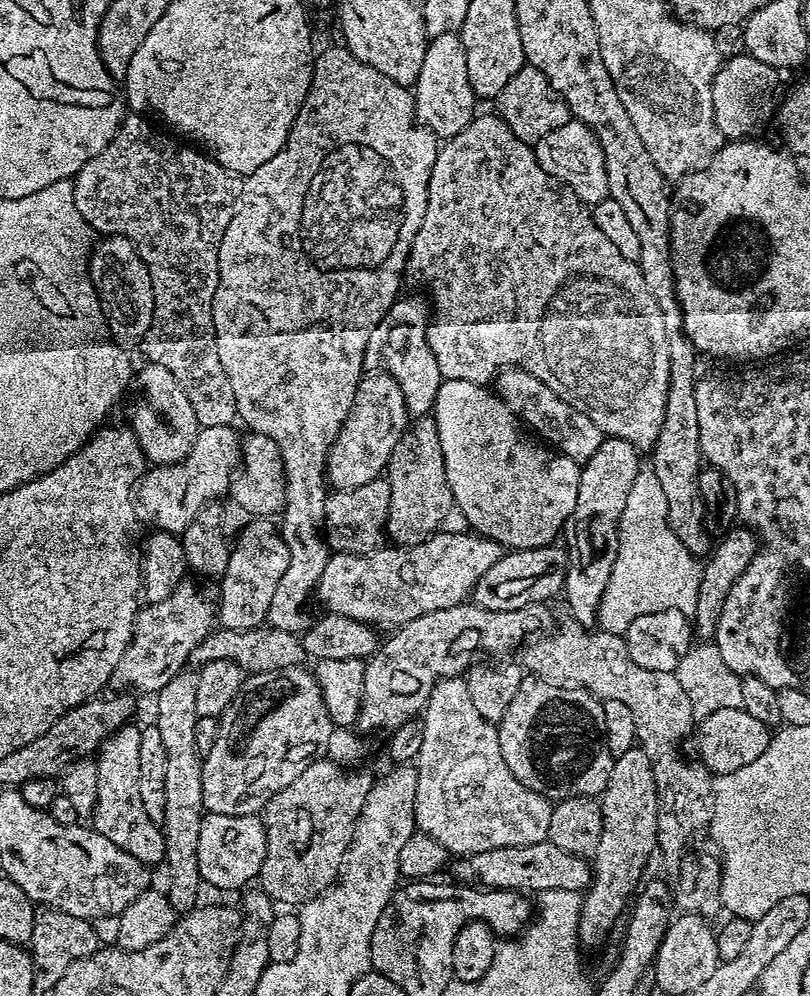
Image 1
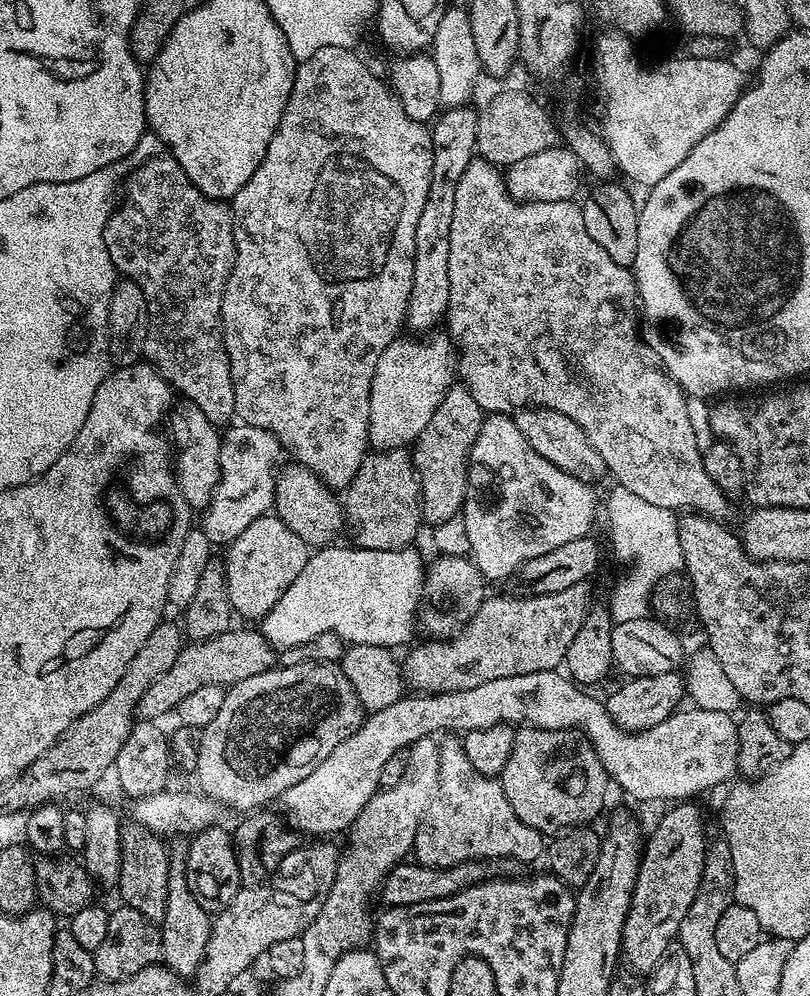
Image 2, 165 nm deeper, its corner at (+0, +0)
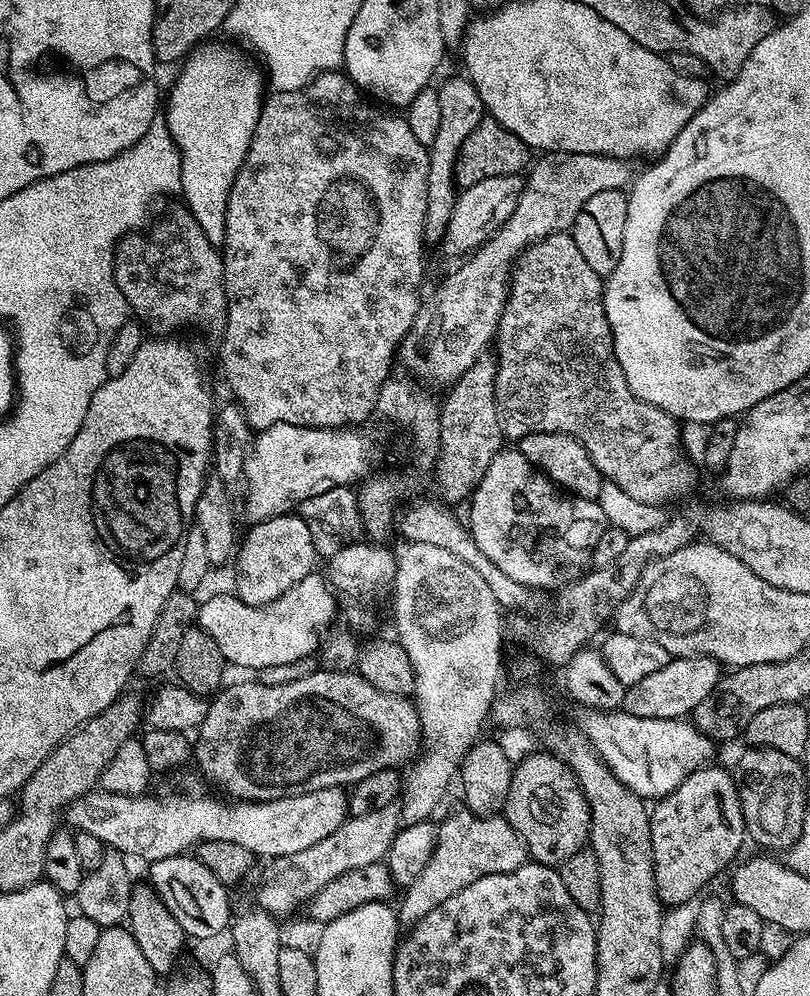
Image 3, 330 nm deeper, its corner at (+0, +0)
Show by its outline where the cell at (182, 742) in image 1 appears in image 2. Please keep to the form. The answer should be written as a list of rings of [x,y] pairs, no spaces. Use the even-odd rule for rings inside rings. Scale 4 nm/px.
[[[183,851],[171,853],[168,861],[168,881],[166,882],[166,910],[158,927],[162,938],[163,963],[181,977],[188,978],[200,969],[206,954],[208,939],[212,933],[213,917],[205,908],[200,897],[192,891],[186,875],[186,856]]]

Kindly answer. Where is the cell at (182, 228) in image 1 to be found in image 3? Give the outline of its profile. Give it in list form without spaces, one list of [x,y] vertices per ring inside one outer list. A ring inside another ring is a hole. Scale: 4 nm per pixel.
[[[187,210],[170,213],[149,236],[140,237],[140,234],[129,234],[120,237],[116,246],[116,281],[118,282],[118,290],[122,290],[129,309],[131,309],[135,315],[136,312],[140,315],[140,317],[138,317],[139,323],[143,325],[147,331],[148,328],[152,331],[149,333],[176,334],[179,333],[176,332],[179,328],[184,328],[187,324],[201,324],[208,332],[216,332],[216,334],[223,333],[224,318],[228,314],[228,299],[226,298],[226,290],[224,289],[224,258],[221,249],[212,243],[212,239],[204,233],[202,226],[194,219],[192,213]]]

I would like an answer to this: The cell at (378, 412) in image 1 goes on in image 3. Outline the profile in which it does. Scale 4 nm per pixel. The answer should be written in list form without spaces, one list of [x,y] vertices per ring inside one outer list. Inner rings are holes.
[[[566,152],[544,154],[539,158],[541,160],[537,164],[535,161],[527,173],[526,187],[518,200],[518,206],[514,208],[514,214],[510,214],[504,225],[491,233],[488,239],[461,263],[465,263],[461,268],[453,270],[448,278],[448,285],[429,304],[428,301],[421,303],[412,329],[404,335],[404,342],[398,349],[401,357],[404,355],[414,367],[421,368],[430,379],[437,380],[438,383],[444,384],[443,386],[455,384],[458,378],[462,378],[462,374],[466,374],[466,370],[470,370],[470,366],[474,366],[477,360],[487,353],[484,352],[487,348],[489,351],[504,304],[508,301],[510,277],[518,257],[538,241],[556,232],[568,232],[575,224],[582,206],[590,198],[594,198],[594,194],[602,190],[623,189],[629,183],[628,168],[624,165],[627,163],[618,156]]]

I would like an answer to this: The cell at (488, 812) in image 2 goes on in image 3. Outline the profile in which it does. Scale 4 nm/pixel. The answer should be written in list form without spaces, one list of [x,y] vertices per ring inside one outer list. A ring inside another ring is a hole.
[[[461,810],[452,812],[439,822],[436,843],[432,856],[426,862],[419,878],[407,889],[398,912],[408,922],[422,919],[446,898],[458,894],[478,878],[490,874],[506,874],[518,870],[526,863],[526,849],[520,835],[509,826],[503,815],[477,816],[473,812]]]

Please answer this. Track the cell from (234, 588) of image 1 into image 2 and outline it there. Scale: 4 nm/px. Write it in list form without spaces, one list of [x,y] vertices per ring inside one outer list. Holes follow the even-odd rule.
[[[269,514],[250,522],[250,526],[227,545],[226,552],[224,568],[231,611],[237,617],[245,616],[248,620],[260,622],[302,573],[310,557],[310,545],[302,542],[302,538],[283,524],[279,516]]]

